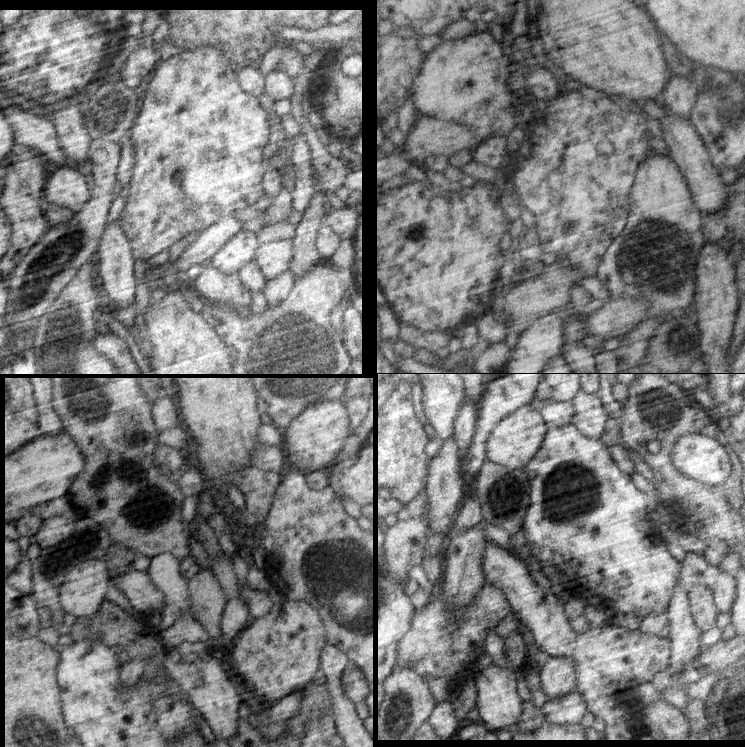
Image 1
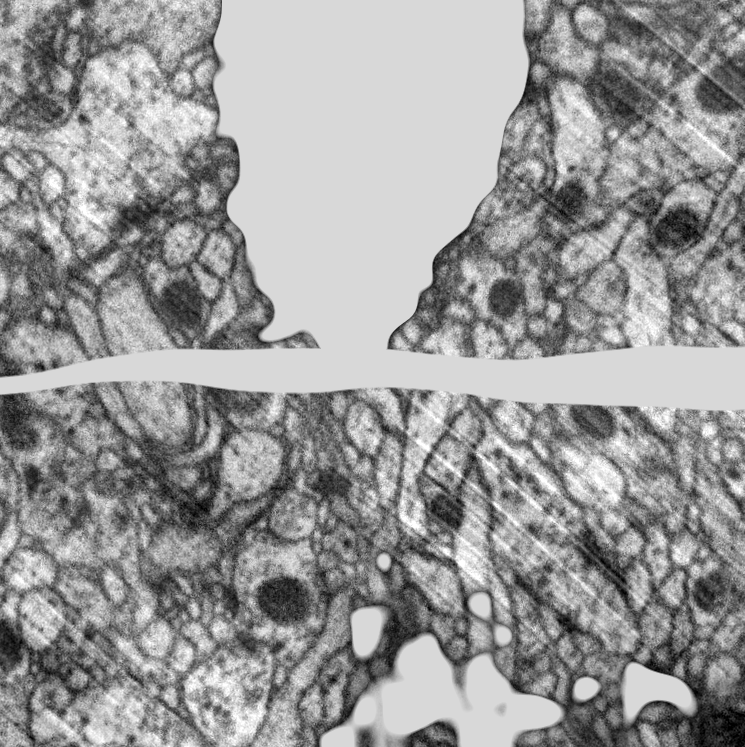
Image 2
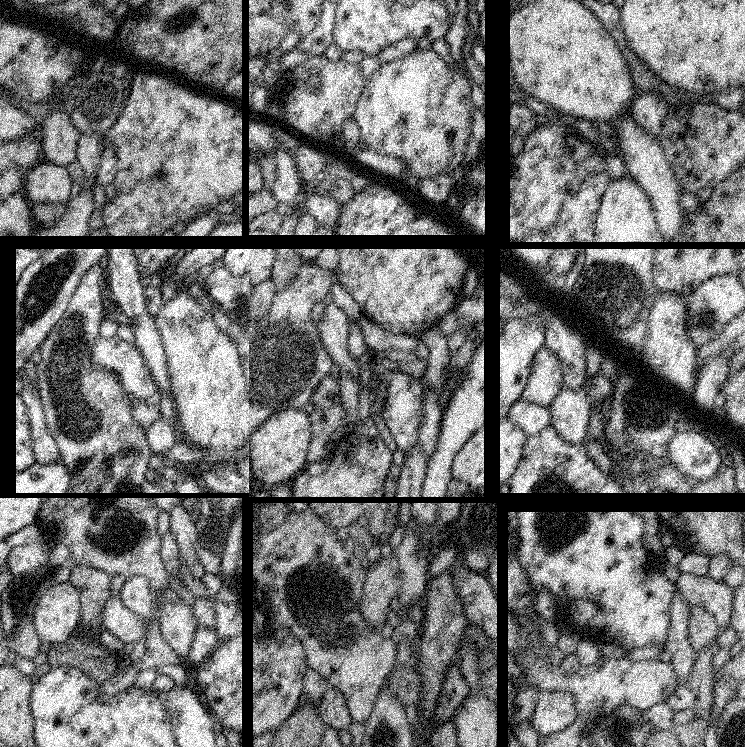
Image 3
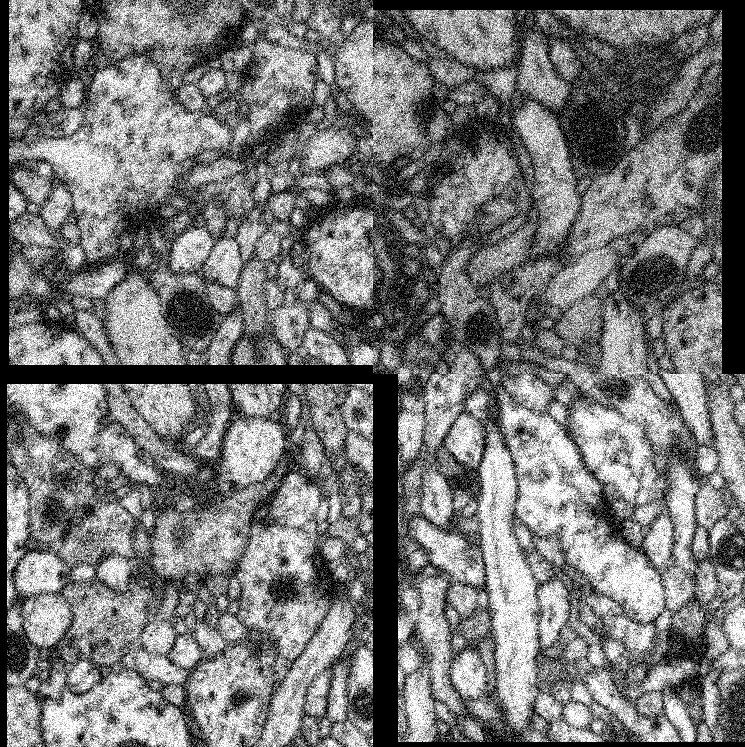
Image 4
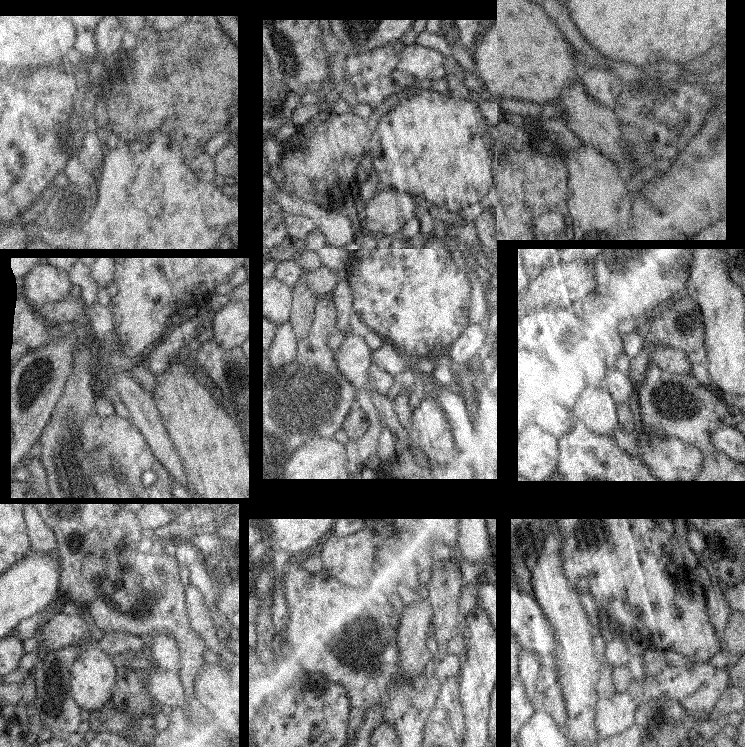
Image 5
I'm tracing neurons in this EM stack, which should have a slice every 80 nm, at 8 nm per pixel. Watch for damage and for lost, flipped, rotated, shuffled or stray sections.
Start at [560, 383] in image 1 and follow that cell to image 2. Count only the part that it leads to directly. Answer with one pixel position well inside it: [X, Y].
[488, 347]

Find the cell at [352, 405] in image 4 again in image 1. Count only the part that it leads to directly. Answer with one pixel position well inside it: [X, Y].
[443, 391]

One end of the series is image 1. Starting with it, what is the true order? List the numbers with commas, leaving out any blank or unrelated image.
1, 3, 5, 2, 4

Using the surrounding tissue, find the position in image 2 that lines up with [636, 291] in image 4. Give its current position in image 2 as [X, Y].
[659, 248]

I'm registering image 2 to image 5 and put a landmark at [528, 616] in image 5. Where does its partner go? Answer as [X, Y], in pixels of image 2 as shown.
[447, 585]

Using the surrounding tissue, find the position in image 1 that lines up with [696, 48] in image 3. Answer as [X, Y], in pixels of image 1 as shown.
[724, 26]

